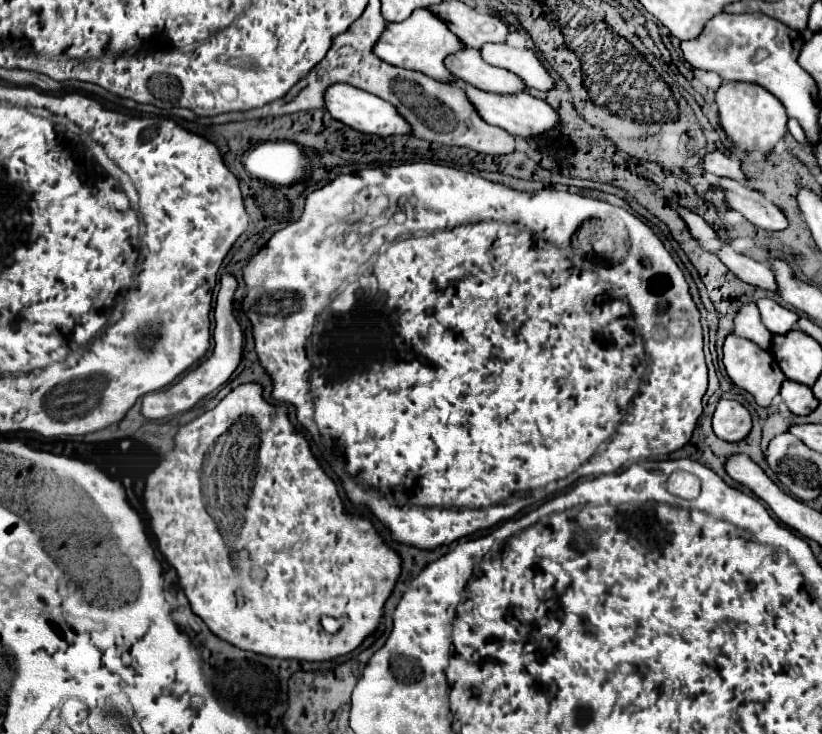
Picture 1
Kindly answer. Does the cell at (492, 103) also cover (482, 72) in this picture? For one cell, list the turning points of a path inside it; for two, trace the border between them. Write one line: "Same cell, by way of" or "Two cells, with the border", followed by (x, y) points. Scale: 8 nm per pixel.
Two cells, with the border (455, 76), (459, 80), (464, 80), (466, 83), (471, 83), (474, 87), (482, 89), (482, 91), (499, 94), (518, 93)

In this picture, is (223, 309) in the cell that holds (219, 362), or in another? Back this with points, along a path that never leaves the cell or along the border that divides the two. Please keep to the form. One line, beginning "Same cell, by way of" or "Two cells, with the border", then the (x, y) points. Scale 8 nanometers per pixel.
Same cell, by way of (222, 338)

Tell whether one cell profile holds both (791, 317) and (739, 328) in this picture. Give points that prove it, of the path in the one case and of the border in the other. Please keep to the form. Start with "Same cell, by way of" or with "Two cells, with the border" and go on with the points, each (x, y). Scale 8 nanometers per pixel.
Two cells, with the border (756, 304), (761, 315), (762, 323), (770, 330), (770, 333), (773, 336)

